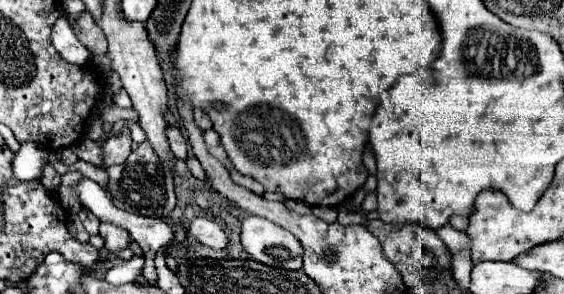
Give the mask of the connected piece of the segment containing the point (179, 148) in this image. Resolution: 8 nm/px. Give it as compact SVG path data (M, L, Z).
M168 125L166 137L168 137L168 143L170 143L170 149L172 149L174 157L176 159L186 159L186 155L188 155L188 141L180 133L180 129L176 125Z

